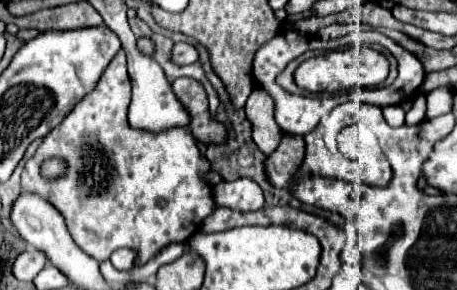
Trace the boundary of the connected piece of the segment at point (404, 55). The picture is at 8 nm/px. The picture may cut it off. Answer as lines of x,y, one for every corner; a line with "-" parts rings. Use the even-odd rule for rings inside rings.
369,31
369,43
379,43
381,47
389,49
389,53
397,59
397,69
399,69
397,79
389,87
377,88
381,91
377,91
376,88
364,88
368,91
352,92
351,89
343,91
345,95
337,97
337,105
345,103
345,101
363,102
363,93
366,93
367,103
373,103
379,107
401,105
407,99
413,99
417,95
419,87
423,85
423,79
425,79
425,71
423,71
423,65
419,63
419,59
377,31

